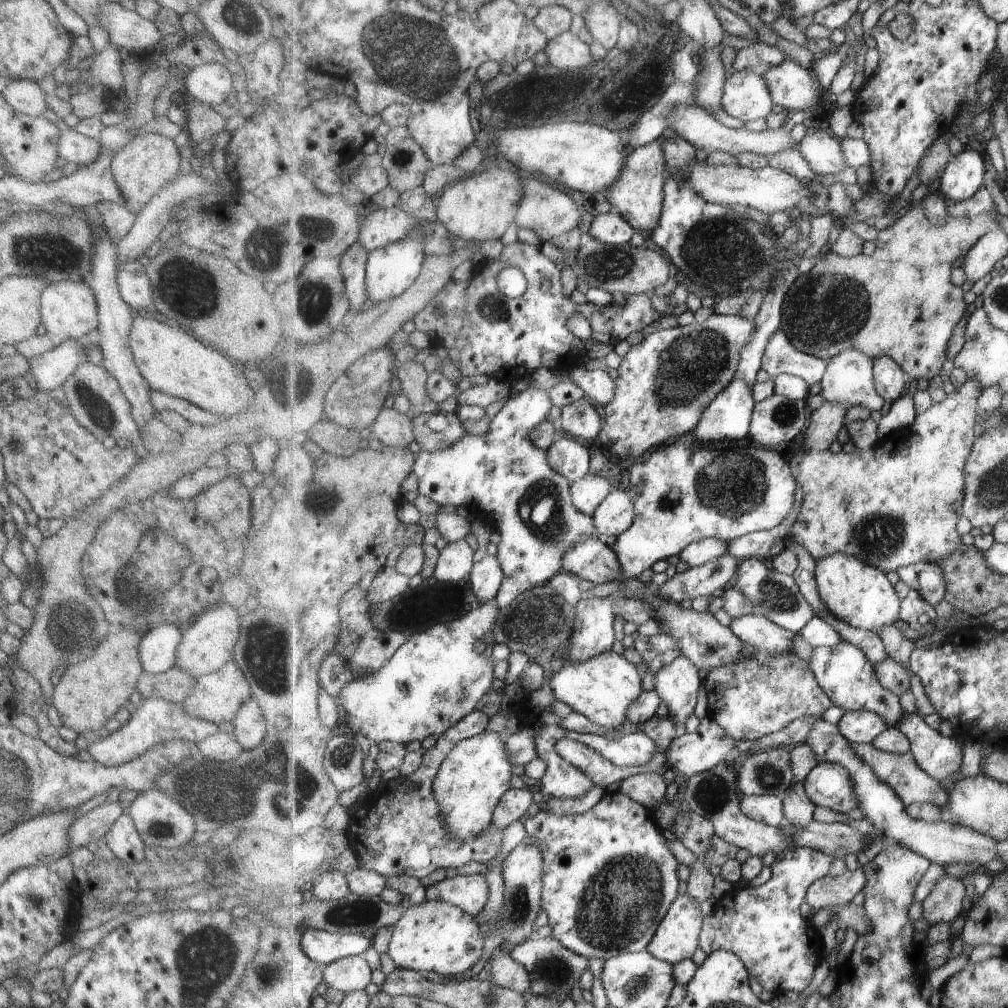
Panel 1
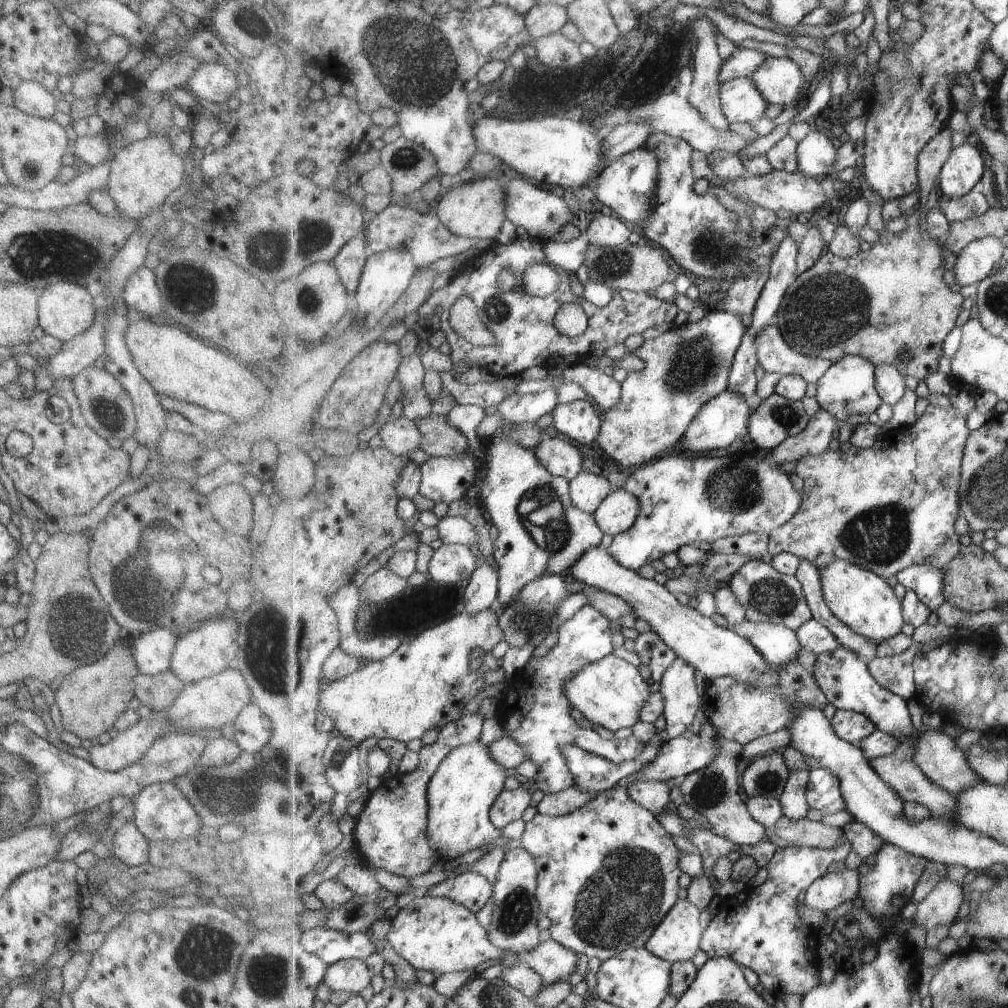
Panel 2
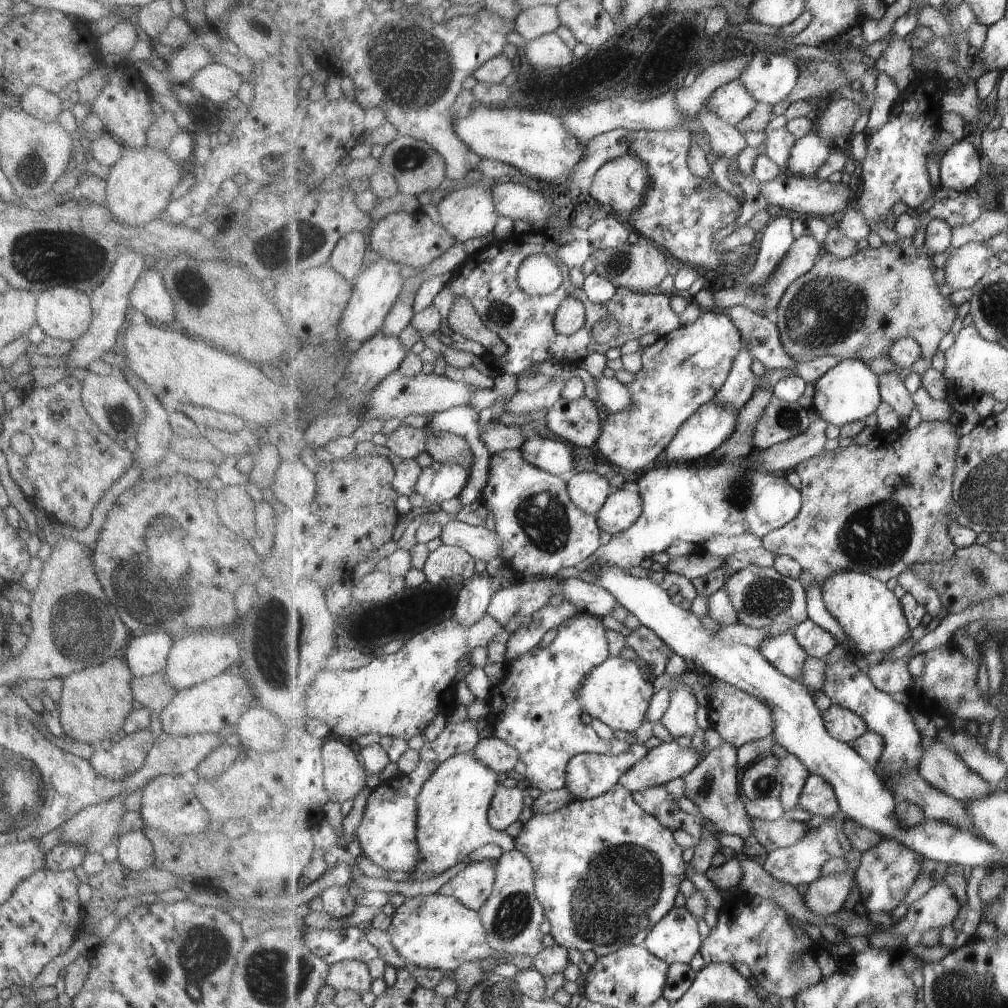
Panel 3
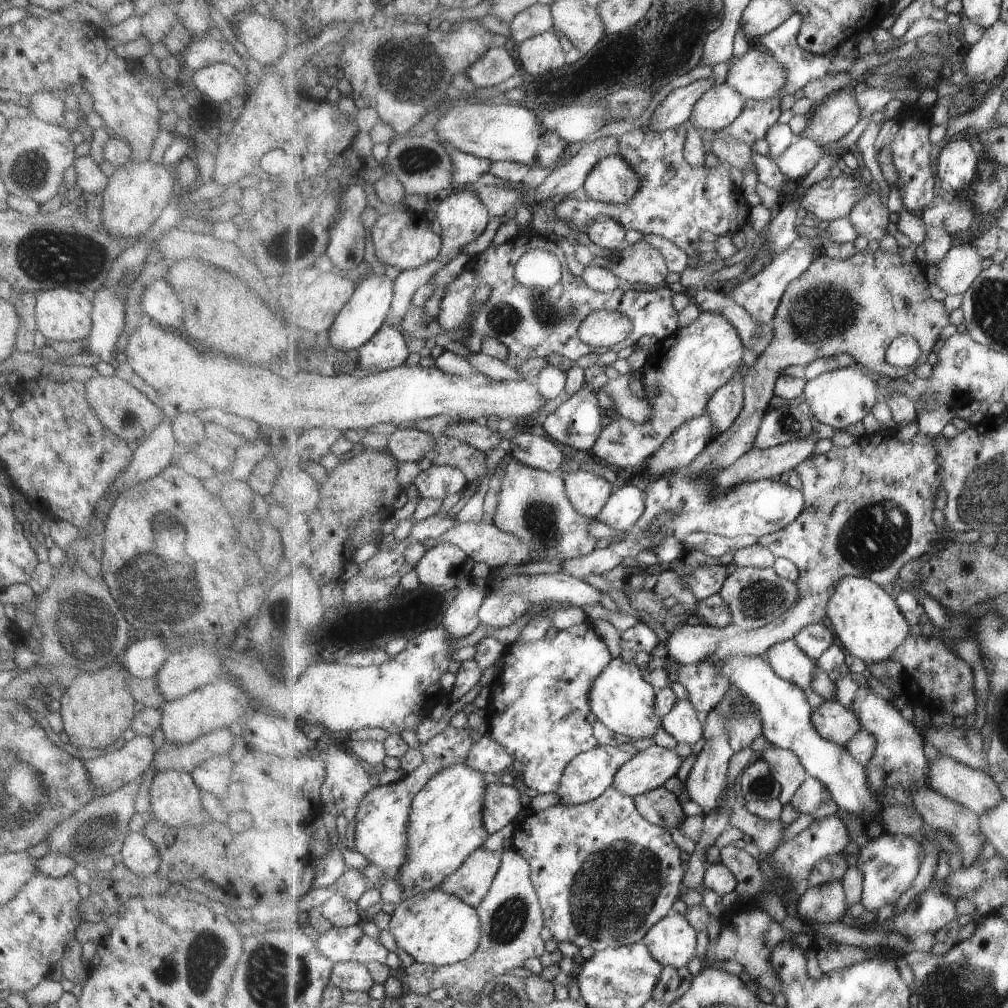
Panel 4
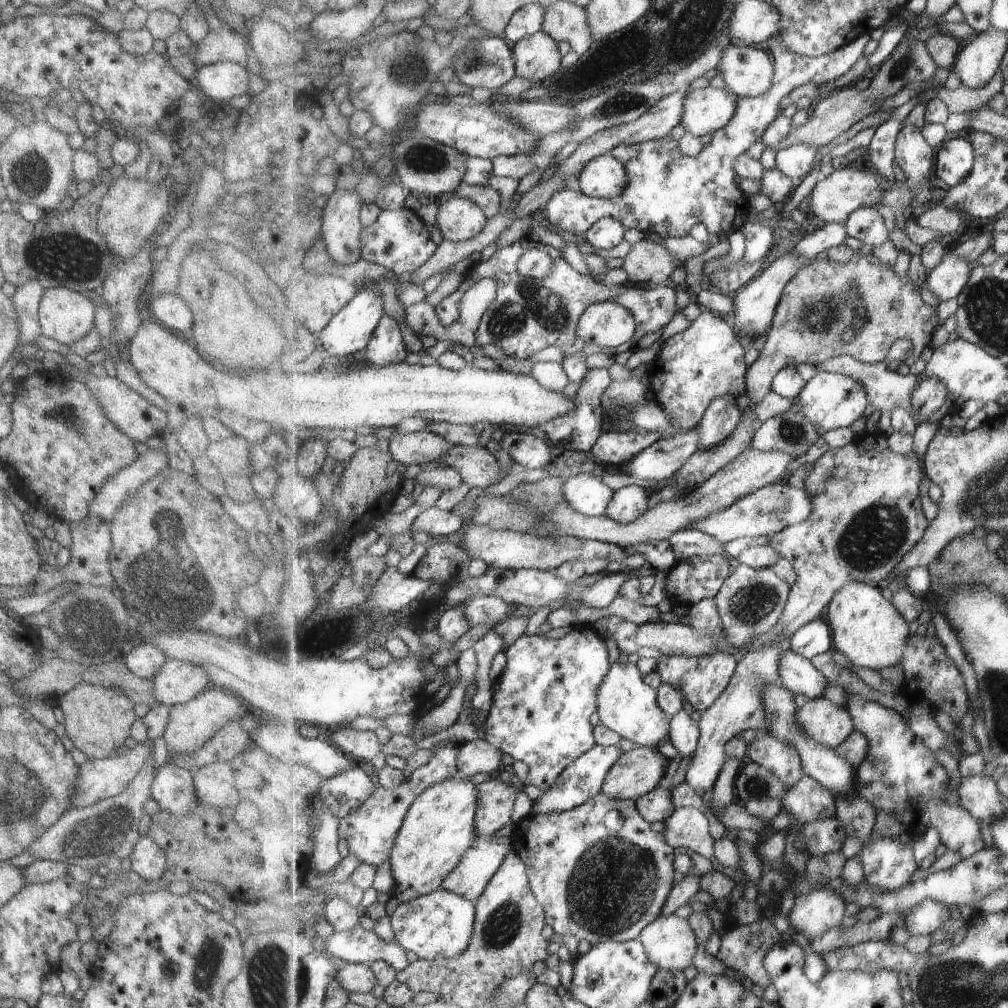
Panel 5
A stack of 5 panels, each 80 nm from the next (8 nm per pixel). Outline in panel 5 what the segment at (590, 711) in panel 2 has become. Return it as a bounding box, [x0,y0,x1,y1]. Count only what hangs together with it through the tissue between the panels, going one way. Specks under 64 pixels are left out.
[597,663,671,749]

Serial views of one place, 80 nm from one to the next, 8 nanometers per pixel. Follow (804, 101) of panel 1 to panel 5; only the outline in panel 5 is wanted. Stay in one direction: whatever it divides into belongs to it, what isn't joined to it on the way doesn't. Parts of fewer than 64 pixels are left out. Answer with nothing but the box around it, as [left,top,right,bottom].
[718,45,776,98]

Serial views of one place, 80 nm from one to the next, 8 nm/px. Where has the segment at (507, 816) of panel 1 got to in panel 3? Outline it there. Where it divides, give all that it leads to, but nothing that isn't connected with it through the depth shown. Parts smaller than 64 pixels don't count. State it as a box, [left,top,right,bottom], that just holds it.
[488,785,527,831]

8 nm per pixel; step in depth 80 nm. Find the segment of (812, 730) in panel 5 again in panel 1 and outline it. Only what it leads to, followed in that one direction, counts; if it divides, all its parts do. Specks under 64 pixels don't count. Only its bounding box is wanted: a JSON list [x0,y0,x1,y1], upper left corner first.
[837,711,890,744]

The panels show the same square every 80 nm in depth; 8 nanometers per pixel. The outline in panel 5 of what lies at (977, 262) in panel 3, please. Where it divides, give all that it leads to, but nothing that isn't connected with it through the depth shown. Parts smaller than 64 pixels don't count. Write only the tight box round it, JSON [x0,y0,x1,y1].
[925,250,971,300]

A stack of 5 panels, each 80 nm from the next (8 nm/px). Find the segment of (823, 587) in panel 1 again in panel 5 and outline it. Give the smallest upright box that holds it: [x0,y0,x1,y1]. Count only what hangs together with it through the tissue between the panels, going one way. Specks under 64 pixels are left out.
[828,581,909,676]

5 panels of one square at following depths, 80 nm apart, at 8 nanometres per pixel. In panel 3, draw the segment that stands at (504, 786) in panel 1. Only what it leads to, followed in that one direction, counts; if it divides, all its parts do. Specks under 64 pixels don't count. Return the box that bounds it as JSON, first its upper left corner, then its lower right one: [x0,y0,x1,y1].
[410,751,516,881]

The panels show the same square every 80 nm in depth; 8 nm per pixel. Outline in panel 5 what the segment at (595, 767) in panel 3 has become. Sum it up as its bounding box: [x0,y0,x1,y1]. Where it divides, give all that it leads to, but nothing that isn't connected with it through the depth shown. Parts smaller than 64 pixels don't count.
[530,745,624,815]

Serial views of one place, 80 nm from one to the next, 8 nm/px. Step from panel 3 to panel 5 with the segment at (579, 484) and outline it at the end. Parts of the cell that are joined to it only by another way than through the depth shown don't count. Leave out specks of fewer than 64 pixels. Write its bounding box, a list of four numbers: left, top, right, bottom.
[563,471,614,517]

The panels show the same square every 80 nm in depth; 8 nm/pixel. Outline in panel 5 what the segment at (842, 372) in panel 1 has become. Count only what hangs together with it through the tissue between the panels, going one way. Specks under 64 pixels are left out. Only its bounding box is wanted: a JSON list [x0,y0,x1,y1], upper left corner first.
[795,371,870,431]

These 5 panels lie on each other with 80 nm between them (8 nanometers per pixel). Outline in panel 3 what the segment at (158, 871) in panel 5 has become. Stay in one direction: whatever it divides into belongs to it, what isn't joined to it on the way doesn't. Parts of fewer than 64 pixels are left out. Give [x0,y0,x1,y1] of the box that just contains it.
[116,831,154,871]

